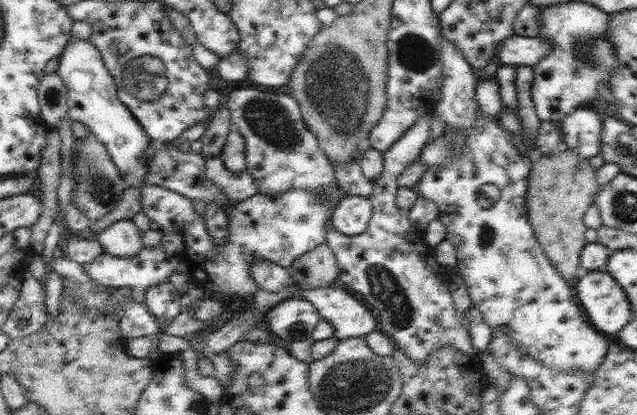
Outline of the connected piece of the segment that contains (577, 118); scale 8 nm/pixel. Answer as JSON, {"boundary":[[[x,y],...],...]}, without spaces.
{"boundary":[[[580,107],[560,121],[563,144],[580,157],[589,159],[599,155],[602,133],[601,115]]]}

